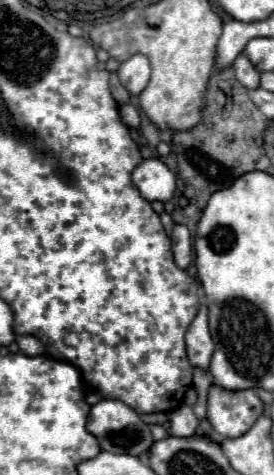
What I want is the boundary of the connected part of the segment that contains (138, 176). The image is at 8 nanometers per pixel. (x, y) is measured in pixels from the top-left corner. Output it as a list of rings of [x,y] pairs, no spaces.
[[[155,157],[143,159],[135,167],[131,179],[147,201],[169,201],[175,193],[175,173],[161,159]]]

